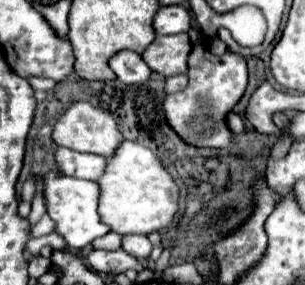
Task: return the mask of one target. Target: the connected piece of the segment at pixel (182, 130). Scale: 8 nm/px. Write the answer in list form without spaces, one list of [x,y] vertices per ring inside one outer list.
[[[199,28],[189,30],[189,38],[193,42],[193,52],[189,56],[189,84],[185,90],[169,94],[165,98],[165,116],[171,128],[191,146],[205,148],[227,148],[231,144],[231,130],[227,128],[227,116],[235,108],[235,104],[245,94],[249,82],[247,60],[239,54],[225,52],[223,56],[215,56],[207,44],[197,42],[201,38]]]

